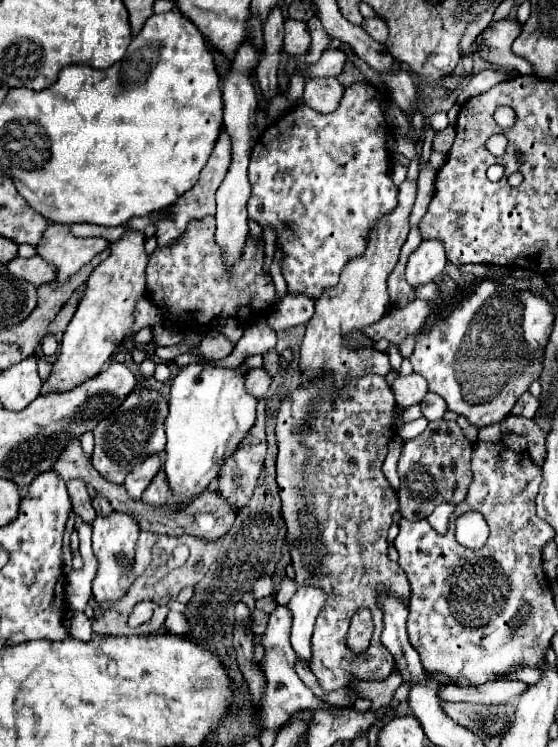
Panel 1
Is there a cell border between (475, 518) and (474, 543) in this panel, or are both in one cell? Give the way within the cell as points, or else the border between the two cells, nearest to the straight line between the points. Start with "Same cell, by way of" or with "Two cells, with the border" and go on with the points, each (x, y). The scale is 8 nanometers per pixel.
Same cell, by way of (469, 532)

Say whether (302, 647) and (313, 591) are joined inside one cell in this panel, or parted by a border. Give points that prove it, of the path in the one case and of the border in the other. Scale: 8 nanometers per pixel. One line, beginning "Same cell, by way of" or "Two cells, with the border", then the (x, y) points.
Same cell, by way of (299, 633)

